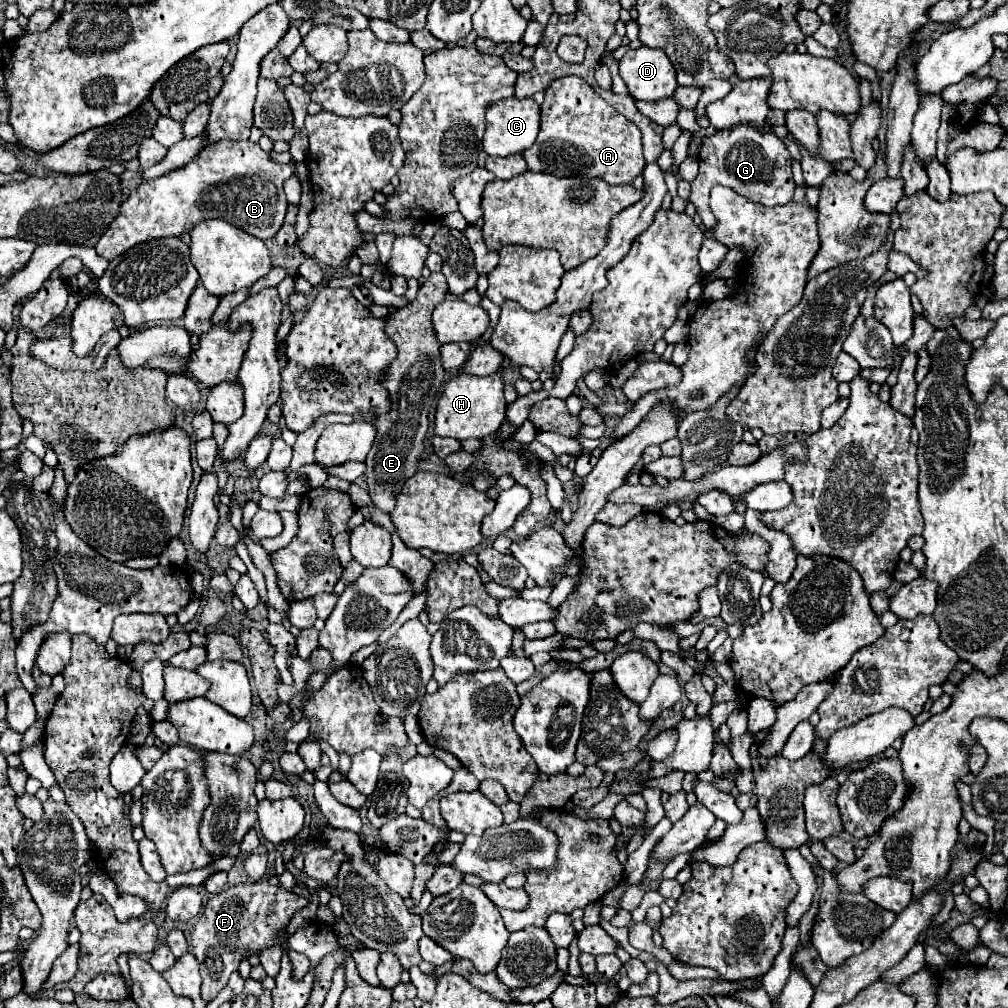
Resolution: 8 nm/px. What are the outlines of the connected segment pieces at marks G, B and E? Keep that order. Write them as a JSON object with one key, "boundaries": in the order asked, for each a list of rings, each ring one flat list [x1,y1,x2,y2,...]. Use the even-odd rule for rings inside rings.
{"boundaries":[[[741,124,729,130,719,130,715,136,705,136,703,150,697,160,699,160,699,174,691,182,689,200,695,204,697,214,701,216,705,228,715,226,715,216,709,210,709,190,715,184,731,186,737,194,743,194,753,202,761,202,765,206,787,204,793,198,795,182,791,176,791,156,785,144,773,134,771,126,757,130]],[[217,140,205,146,189,164,167,172,161,178,143,182,121,204,119,216,99,238,95,250,113,260,129,248,153,238,171,238,191,232,195,224,221,218,259,240,271,240,283,226,287,200,283,182,295,174,293,164,275,164,267,152,251,140]],[[441,272,431,274,425,284,419,288,419,296,401,308,395,314,389,314,385,332,389,332,389,338,399,348,397,358,389,366,387,376,383,378,385,388,389,390,393,402,391,412,385,416,377,416,377,436,373,442,371,452,367,454,367,490,377,508,391,514,395,508,395,500,409,476,417,472,421,452,423,452,423,440,429,428,429,408,437,396,437,390,445,384,445,368,441,362,441,342,437,340,437,334,433,332,431,312,437,304,441,304,447,296,449,288,445,282,445,276]]]}

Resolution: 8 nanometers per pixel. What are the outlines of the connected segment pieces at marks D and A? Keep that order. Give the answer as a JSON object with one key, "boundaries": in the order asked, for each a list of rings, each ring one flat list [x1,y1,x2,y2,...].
{"boundaries":[[[659,48,627,50,619,62,619,74,637,100,669,98,677,88,673,64]],[[563,76,561,80,553,80,545,90,541,130,535,144,523,152,523,158,531,172,559,178,599,178,613,186,631,184,647,164,641,138,641,130,607,104,585,80,579,76]]]}

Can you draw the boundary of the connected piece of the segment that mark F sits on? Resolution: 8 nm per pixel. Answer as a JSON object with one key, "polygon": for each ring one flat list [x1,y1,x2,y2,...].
{"polygon":[[277,876,261,882,237,884,213,896,191,930,193,954,201,962,203,1002,209,1004,227,986,227,980,231,972,239,968,241,958,259,956,263,948,273,944,275,934,289,924,291,916,307,904,309,904,307,898,279,888]]}

